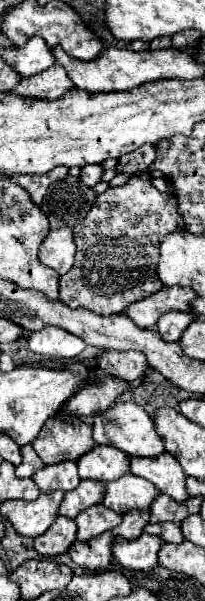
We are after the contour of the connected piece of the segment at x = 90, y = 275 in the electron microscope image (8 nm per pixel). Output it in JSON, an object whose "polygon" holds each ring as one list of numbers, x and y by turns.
{"polygon":[[145,171,143,175,131,177,121,187,111,187,105,193,97,195,95,205,87,213,87,217,73,227,77,255,75,263,59,281,59,297,71,309,89,309,97,315,111,317,111,313,125,313,127,305,149,297,151,293,159,293,165,285,155,277,155,265,159,261,159,241,167,233,175,233,175,229,185,229,183,217,177,211,177,201,169,193,161,193,153,187,151,175]]}

